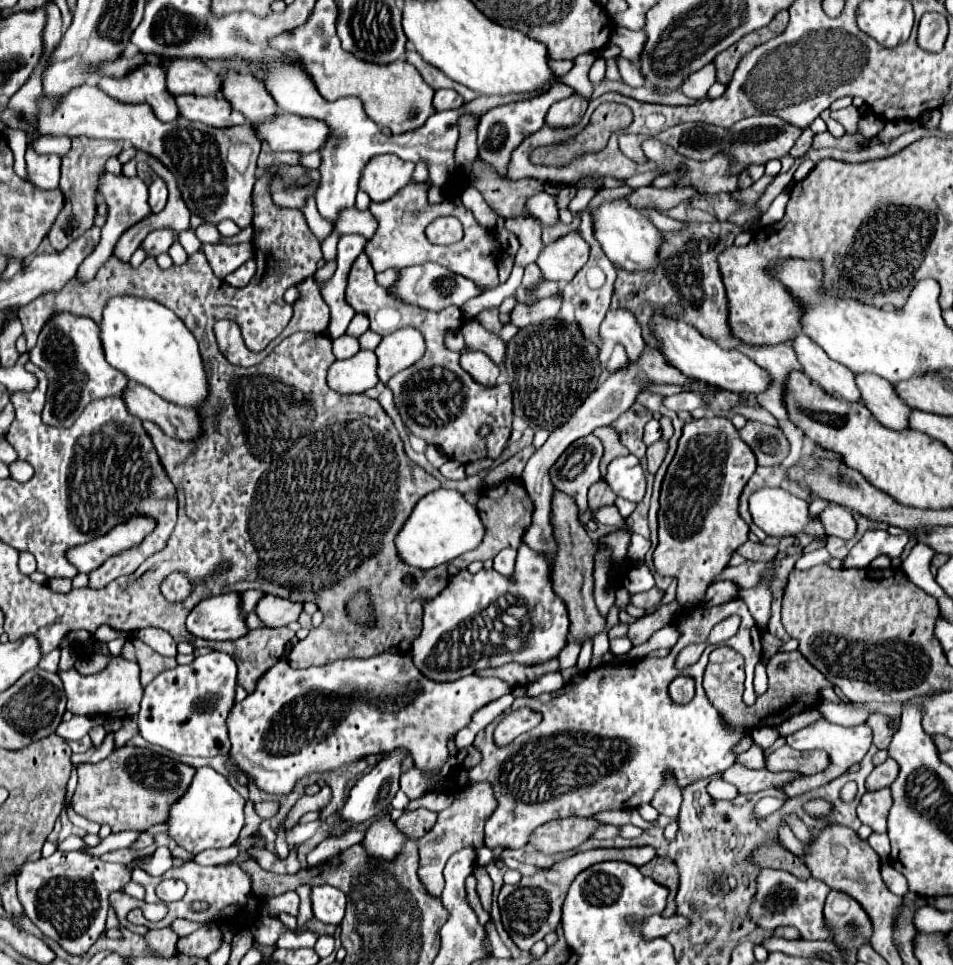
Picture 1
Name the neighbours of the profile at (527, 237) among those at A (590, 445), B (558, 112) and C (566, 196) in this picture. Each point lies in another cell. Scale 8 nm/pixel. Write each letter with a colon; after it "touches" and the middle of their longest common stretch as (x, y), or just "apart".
A: apart
B: apart
C: apart

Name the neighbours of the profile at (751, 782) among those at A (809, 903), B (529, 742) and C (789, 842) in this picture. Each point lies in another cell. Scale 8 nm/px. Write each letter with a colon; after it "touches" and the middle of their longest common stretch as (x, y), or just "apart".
A: apart
B: touches (728, 767)
C: apart

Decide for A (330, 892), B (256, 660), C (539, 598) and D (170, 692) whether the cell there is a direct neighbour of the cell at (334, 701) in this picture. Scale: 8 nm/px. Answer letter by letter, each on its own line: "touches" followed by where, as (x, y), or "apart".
A: apart
B: touches (264, 672)
C: touches (435, 679)
D: touches (227, 727)

